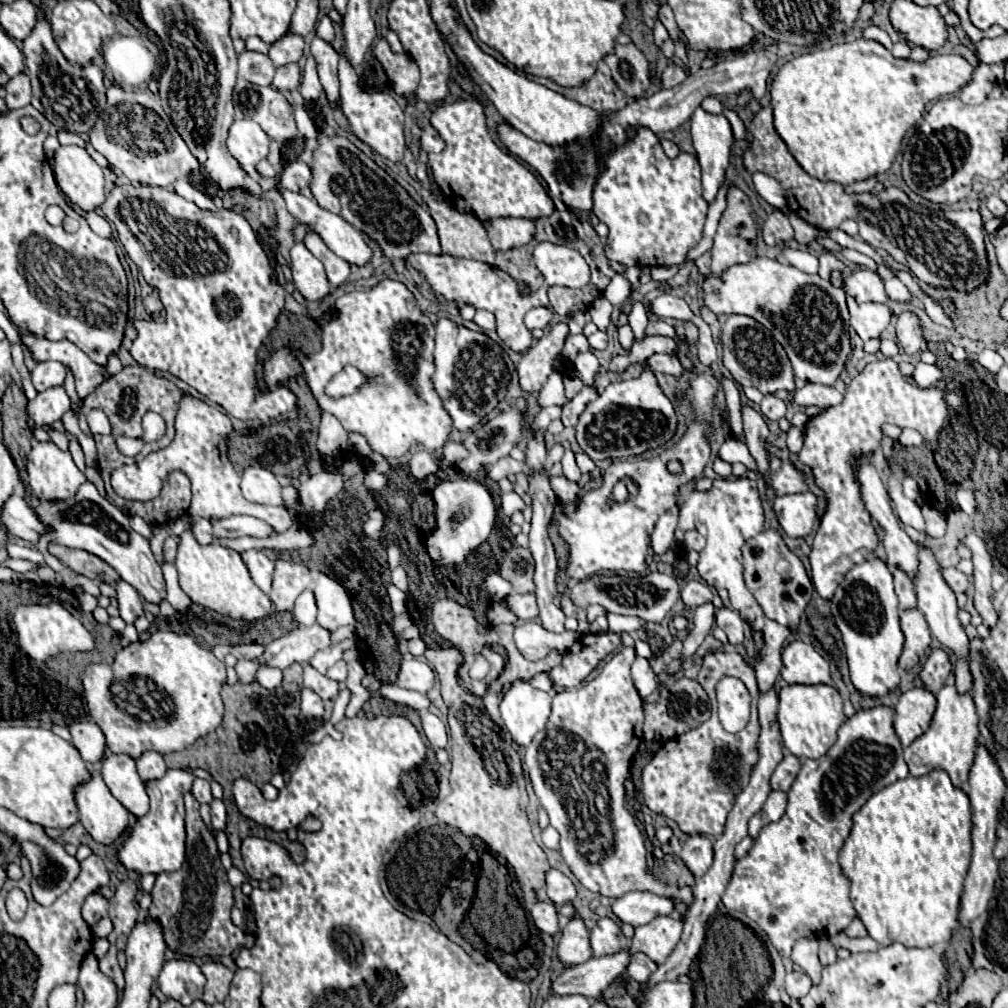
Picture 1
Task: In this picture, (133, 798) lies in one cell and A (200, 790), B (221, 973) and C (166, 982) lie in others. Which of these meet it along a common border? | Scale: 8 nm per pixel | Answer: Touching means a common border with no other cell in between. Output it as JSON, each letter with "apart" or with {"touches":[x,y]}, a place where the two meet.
{"A":"apart","B":"apart","C":"apart"}

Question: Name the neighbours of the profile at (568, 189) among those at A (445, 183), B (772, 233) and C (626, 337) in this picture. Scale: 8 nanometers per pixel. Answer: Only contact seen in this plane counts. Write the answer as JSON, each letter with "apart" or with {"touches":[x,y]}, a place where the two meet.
{"A":{"touches":[529,167]},"B":"apart","C":"apart"}

